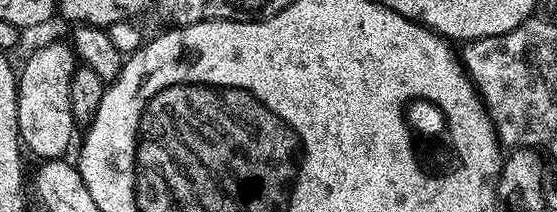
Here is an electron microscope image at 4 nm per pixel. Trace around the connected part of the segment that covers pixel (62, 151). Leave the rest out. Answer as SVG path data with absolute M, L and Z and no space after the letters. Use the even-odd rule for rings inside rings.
M69 43L46 44L38 48L26 60L22 72L17 77L18 86L18 134L23 145L26 144L42 160L57 160L65 157L70 135L74 132L75 117L70 115L70 78L76 67L76 53Z

